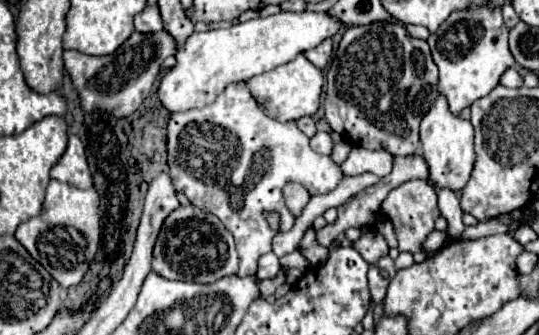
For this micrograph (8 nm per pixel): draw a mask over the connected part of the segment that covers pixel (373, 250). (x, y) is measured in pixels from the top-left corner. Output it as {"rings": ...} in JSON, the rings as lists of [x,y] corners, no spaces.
{"rings":[[[369,232],[367,236],[363,236],[361,240],[355,242],[355,250],[357,250],[369,264],[373,264],[373,262],[377,262],[377,258],[387,256],[389,246],[387,246],[387,242],[383,240],[381,234]]]}

